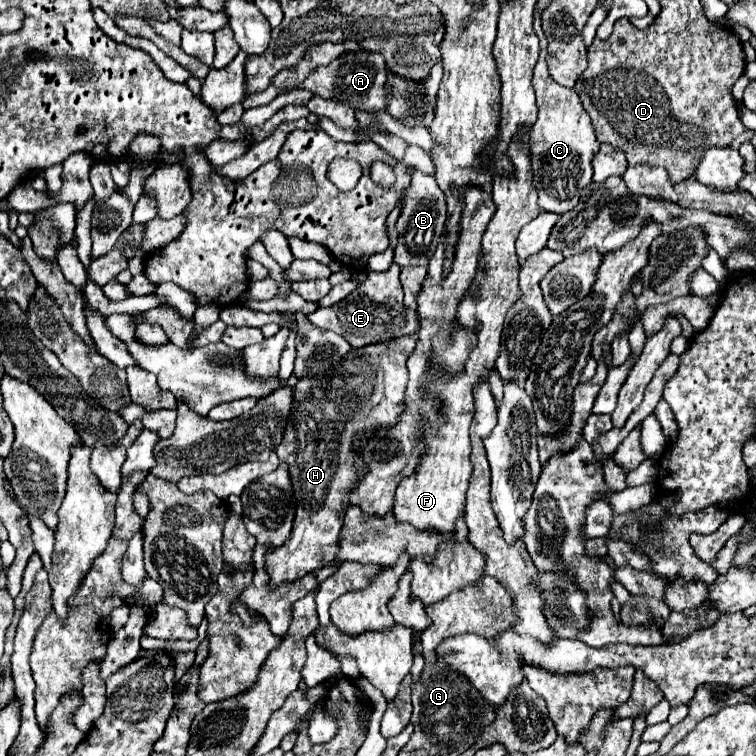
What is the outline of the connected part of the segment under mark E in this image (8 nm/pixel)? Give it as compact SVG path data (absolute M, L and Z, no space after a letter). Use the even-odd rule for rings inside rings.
M392 264L386 272L368 270L366 280L358 284L358 288L350 296L346 296L344 300L340 300L330 308L318 308L316 312L308 314L308 320L322 330L332 330L344 336L344 340L348 340L352 348L362 348L368 344L412 336L418 332L418 314L416 310L408 310L404 306L402 302L404 294L398 276L400 276L400 268L396 264Z

